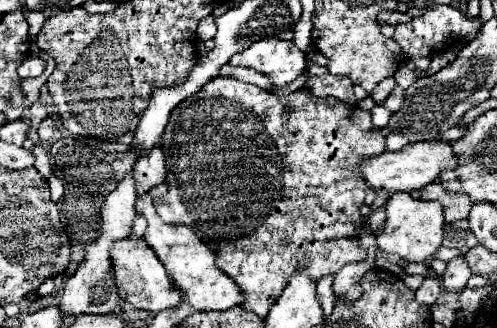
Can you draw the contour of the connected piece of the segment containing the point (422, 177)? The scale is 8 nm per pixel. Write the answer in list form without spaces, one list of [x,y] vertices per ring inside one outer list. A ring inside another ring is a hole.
[[[421,141],[421,143],[409,143],[399,151],[385,151],[365,163],[359,165],[359,171],[367,185],[371,185],[375,191],[385,189],[389,193],[397,191],[417,191],[429,183],[433,183],[443,171],[457,169],[457,155],[453,151],[453,145],[449,141]]]

